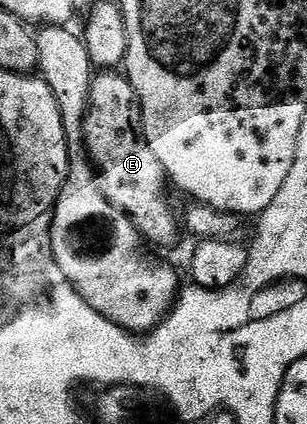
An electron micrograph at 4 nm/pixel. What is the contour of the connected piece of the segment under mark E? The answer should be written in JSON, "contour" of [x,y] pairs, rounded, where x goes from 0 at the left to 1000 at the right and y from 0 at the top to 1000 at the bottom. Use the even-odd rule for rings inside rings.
{"contour":[[[313,170],[287,238],[283,288],[270,304],[283,314],[283,347],[296,356],[293,377],[316,401],[316,425],[355,474],[436,517],[440,533],[489,575],[492,568],[505,578],[577,575],[583,540],[590,550],[590,502],[586,495],[570,495],[570,483],[557,476],[557,455],[544,448],[544,406],[524,375],[511,375],[511,356],[498,356],[498,337],[485,337],[485,318],[472,318],[466,245],[410,170]]]}

